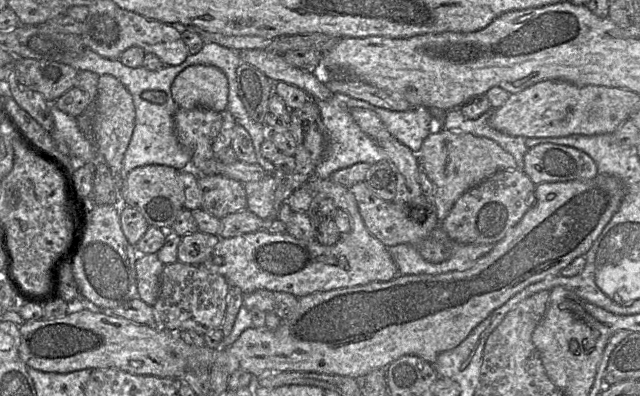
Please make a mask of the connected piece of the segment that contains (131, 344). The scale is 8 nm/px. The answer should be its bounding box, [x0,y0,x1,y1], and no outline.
[19,174,624,380]

